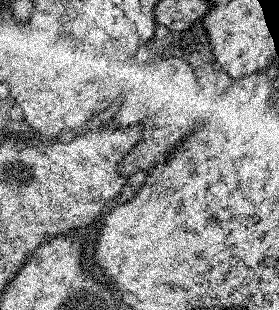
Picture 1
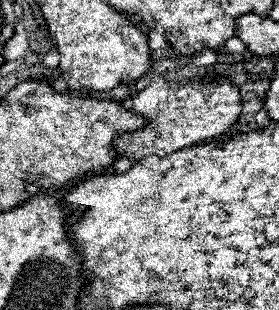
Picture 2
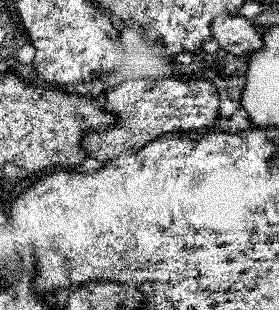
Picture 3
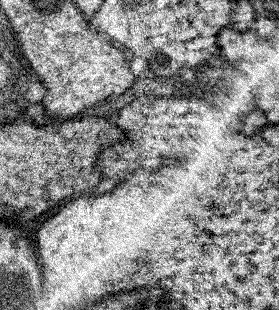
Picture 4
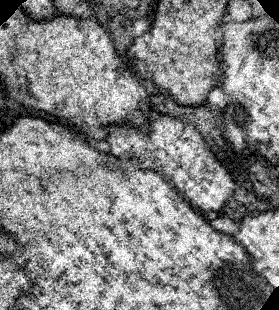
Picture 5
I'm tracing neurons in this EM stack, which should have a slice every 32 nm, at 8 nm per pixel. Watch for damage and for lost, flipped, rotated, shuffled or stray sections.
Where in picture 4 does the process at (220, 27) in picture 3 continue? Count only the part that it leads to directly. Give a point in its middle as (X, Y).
(256, 58)

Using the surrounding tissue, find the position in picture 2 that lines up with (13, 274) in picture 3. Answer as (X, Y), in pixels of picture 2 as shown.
(54, 298)

